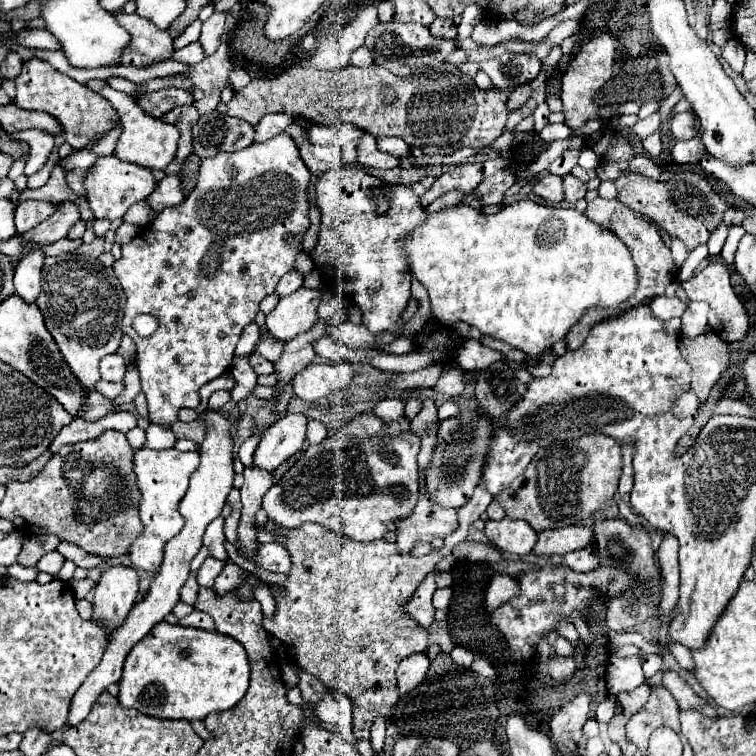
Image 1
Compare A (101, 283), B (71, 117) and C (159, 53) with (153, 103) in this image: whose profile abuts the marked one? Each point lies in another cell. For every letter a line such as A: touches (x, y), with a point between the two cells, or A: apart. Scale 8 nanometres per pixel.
A: apart
B: apart
C: apart

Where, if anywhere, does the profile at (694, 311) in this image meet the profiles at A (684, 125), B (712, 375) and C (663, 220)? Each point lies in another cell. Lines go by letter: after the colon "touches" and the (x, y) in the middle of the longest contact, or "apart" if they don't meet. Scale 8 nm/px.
A: apart
B: touches (693, 338)
C: apart

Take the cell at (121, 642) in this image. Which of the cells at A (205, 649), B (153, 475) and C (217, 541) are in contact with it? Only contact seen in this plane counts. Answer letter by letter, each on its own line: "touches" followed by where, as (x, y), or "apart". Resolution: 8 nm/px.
A: touches (134, 646)
B: touches (179, 512)
C: touches (206, 529)

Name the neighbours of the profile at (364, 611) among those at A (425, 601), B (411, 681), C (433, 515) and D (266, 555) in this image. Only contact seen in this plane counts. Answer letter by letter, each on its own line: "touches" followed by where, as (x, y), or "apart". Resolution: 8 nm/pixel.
A: touches (409, 600)
B: touches (397, 666)
C: touches (457, 526)
D: touches (289, 557)

